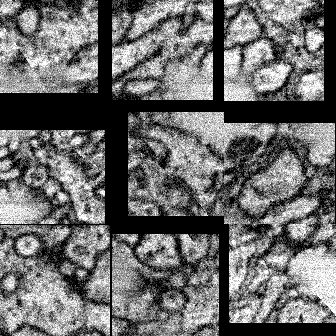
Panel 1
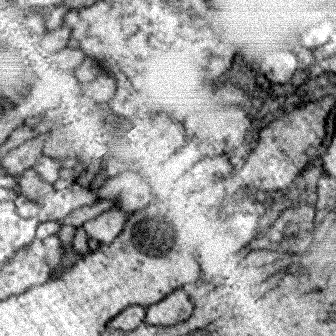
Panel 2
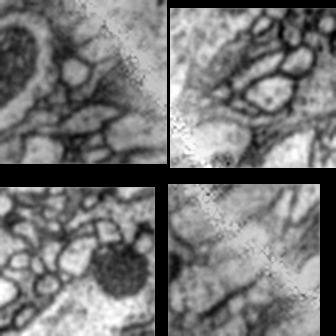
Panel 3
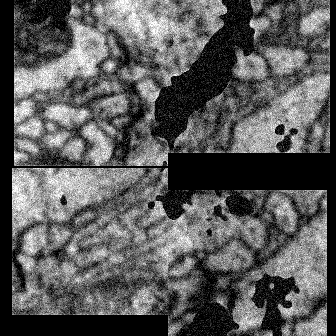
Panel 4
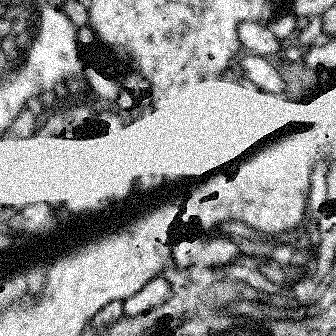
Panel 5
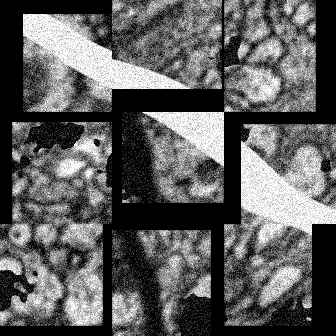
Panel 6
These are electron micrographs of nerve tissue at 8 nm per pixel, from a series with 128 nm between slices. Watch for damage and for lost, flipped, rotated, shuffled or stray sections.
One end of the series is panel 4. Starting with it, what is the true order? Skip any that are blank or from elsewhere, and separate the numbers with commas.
4, 5, 2, 3, 6, 1

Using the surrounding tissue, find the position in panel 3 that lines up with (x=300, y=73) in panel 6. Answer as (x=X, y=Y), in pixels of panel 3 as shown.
(x=323, y=88)

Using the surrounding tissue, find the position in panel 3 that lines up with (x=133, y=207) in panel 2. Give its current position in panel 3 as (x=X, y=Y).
(x=108, y=242)

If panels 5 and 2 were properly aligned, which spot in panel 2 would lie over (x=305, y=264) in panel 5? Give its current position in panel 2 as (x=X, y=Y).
(x=305, y=211)

